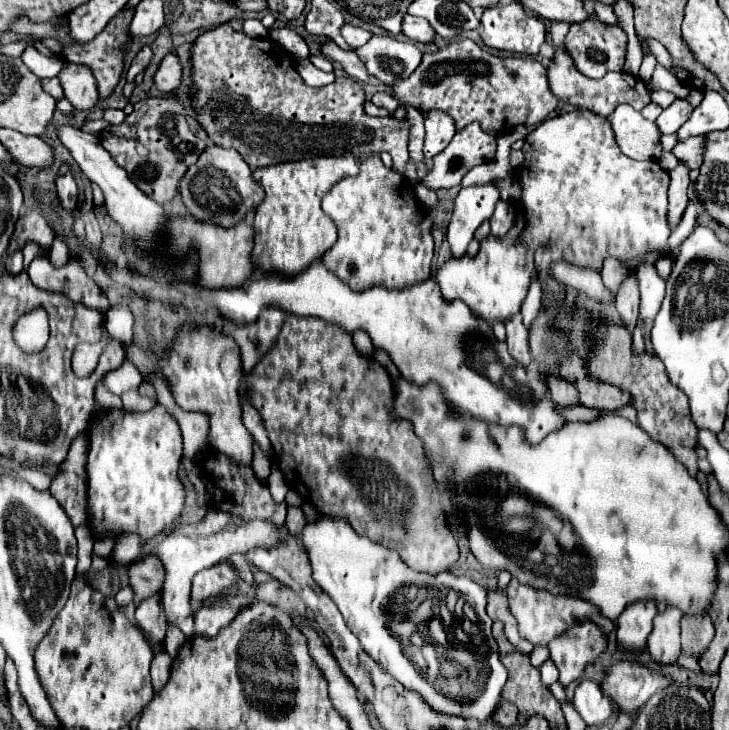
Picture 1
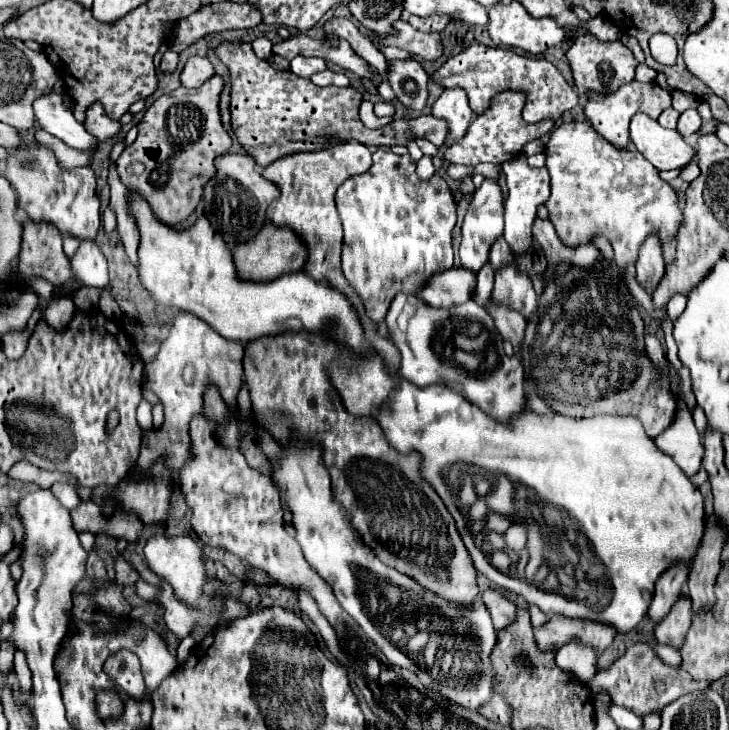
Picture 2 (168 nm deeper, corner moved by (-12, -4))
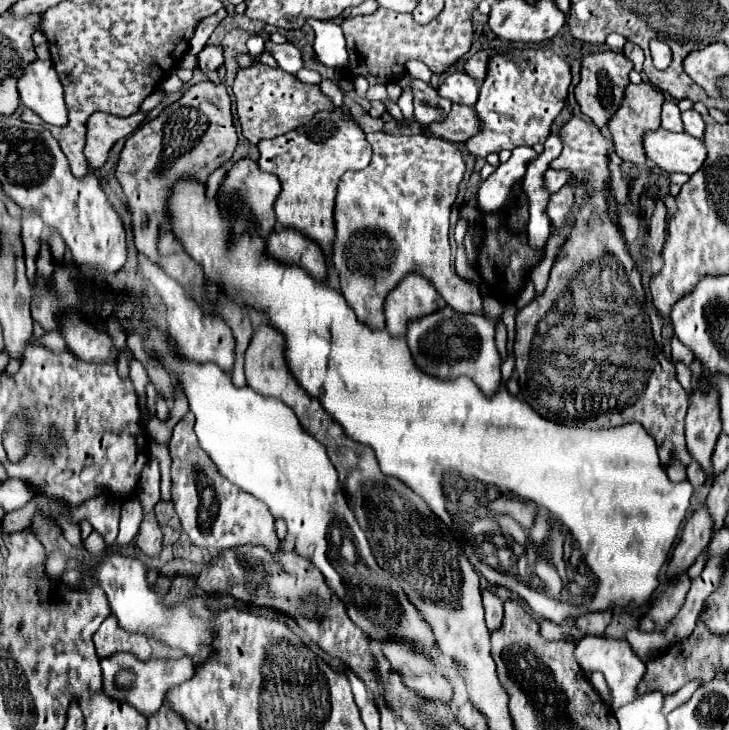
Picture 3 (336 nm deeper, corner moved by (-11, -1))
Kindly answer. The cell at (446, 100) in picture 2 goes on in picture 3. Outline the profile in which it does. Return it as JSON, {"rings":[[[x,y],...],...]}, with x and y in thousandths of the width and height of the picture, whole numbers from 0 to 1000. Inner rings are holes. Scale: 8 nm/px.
{"rings":[[[624,99],[608,110],[608,115],[602,118],[599,126],[602,126],[602,132],[616,134],[619,140],[652,142],[657,118],[652,115],[652,110],[646,110],[646,104],[641,104],[641,99]]]}

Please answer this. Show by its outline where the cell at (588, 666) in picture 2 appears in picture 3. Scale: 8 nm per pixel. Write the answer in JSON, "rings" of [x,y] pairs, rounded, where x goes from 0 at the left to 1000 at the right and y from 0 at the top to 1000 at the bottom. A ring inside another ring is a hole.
{"rings":[[[833,868],[802,871],[797,879],[789,882],[789,901],[802,921],[808,921],[808,918],[827,921],[833,940],[835,940],[835,948],[838,948],[838,970],[841,973],[860,967],[871,959],[871,945],[877,940],[877,932],[885,923],[885,907],[866,890],[860,877],[846,877],[846,874],[838,874]]]}

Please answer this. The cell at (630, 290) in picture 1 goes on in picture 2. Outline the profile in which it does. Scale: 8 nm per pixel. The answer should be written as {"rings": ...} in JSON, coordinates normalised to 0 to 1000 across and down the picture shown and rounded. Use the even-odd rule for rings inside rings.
{"rings":[[[892,322],[883,336],[878,338],[878,349],[872,358],[872,382],[881,390],[881,396],[886,396],[886,401],[894,401],[908,377],[911,377],[911,355],[908,355],[908,341],[905,341],[905,330],[900,322]]]}

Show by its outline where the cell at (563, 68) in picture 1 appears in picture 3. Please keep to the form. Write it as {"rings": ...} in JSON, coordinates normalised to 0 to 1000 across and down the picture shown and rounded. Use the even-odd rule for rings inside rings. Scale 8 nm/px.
{"rings":[[[890,112],[863,115],[860,123],[857,123],[855,145],[835,164],[835,181],[838,181],[838,189],[841,189],[846,214],[855,219],[852,222],[852,236],[855,236],[855,247],[860,252],[877,247],[879,244],[879,236],[890,236],[888,214],[882,208],[882,181],[890,181],[890,178],[901,178],[904,175],[904,156],[907,156],[909,137],[912,137],[909,126],[904,121],[898,121],[896,115],[890,115]]]}

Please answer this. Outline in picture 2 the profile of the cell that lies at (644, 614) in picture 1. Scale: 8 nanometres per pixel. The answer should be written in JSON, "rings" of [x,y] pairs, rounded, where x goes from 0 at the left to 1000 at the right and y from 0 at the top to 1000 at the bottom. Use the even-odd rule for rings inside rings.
{"rings":[[[925,774],[900,796],[900,812],[889,832],[889,848],[897,856],[905,853],[905,848],[911,848],[911,842],[916,842],[916,837],[925,832],[927,821],[933,821],[933,807],[941,793],[944,793],[944,777]]]}

